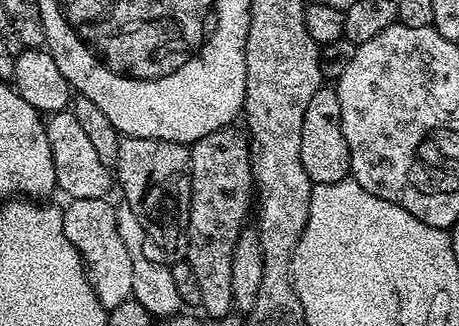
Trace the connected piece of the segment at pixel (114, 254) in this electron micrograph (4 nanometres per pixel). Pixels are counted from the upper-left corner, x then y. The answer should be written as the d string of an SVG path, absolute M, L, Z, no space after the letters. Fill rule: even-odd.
M71 198L62 209L62 227L66 231L66 239L74 243L84 260L84 272L88 274L88 282L96 292L96 298L103 303L105 310L118 307L118 303L131 298L133 272L130 254L122 243L121 236L115 227L114 211L117 206L111 200Z

